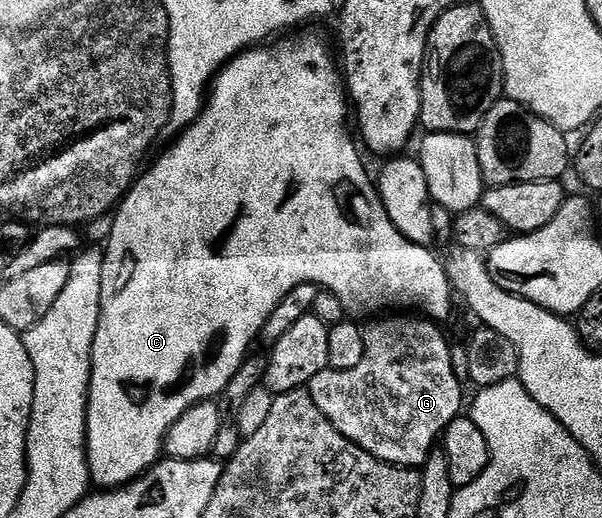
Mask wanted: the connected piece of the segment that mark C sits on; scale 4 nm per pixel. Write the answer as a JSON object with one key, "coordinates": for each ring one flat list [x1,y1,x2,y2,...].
{"coordinates":[[297,36,297,37,295,37,295,38,294,38,294,40,285,40,285,41,283,41,283,42,282,42,282,44,277,44,277,45,275,45,275,46,274,46,274,48,269,48,269,47,270,47,270,46,254,46,254,47,252,47,252,48,250,48,250,49,249,49,249,51,247,51,247,52,243,52,243,53,241,53,241,55,239,55,239,56,237,56,237,57,235,57,235,58,234,58,234,60,231,60,231,61,229,61,229,63,228,63,228,64,226,64,226,65,225,65,225,67,224,67,224,68,222,68,222,69,221,69,221,71,220,71,220,72,218,72,218,73,217,73,217,75,216,75,216,77,215,77,215,79,214,79,214,81,213,81,213,83,212,83,212,85,211,85,211,91,210,91,210,92,209,92,209,93,208,93,208,96,207,96,207,99,206,99,206,101,205,101,205,110,204,110,204,112,202,112,202,113,201,113,201,117,199,117,199,119,197,119,197,120,196,120,196,122,195,122,195,123,194,123,194,124,192,124,192,126,190,126,190,127,189,127,189,128,187,128,187,129,185,129,185,131,184,131,184,132,182,132,182,133,180,133,180,135,178,135,178,136,177,136,177,137,176,137,176,139,177,139,177,141,175,141,175,142,174,142,174,144,173,144,173,146,174,146,174,148,173,148,173,149,171,149,171,150,170,150,170,152,169,152,169,153,167,153,167,154,166,154,166,156,165,156,165,158,164,158,164,159,163,159,163,160,162,160,162,161,161,161,161,162,160,162,160,163,159,163,159,164,158,164,158,165,157,165,157,166,156,166,156,167,155,167,155,168,153,168,153,169,151,169,151,170,150,170,150,172,149,172,149,173,147,173,147,174,146,174,146,176,145,176,145,173,144,173,144,175,142,175,142,176,141,176,141,177,140,177,140,179,138,179,138,180,137,180,137,181,136,181,136,183,134,183,134,185,133,185,133,187,132,187,132,188,130,188,130,189,129,189,129,195,128,195,128,196,126,196,126,197,125,197,125,199,124,199,124,200,122,200,122,201,121,201,121,203,120,203,120,205,119,205,119,207,118,207,118,208,117,208,117,209,116,209,116,212,115,212,115,217,116,217,116,216,117,216,117,221,115,221,115,222,114,222,114,224,113,224,113,233,111,233,111,234,110,234,110,236,109,236,109,248,108,248,108,247,106,247,106,248,105,248,105,249,104,249,104,253,105,253,105,269,104,269,104,270,103,270,103,286,102,286,102,287,101,287,101,317,100,317,100,318,99,318,99,330,98,330,98,331,97,331,97,334,96,334,96,340,95,340,95,346,94,346,94,347,93,347,93,373,92,373,92,374,91,374,91,382,90,382,90,383,89,383,89,414,88,414,88,430,89,430,89,434,88,434,88,442,89,442,89,470,90,470,90,478,91,478,91,480,92,480,92,483,93,483,93,484,94,484,94,485,96,485,96,487,97,487,97,488,98,488,98,489,101,489,101,490,112,490,112,489,114,489,114,488,124,488,124,487,125,487,125,485,127,485,127,484,129,484,129,483,130,483,130,482,131,482,131,481,133,481,133,480,138,480,138,478,139,478,139,477,141,477,141,476,143,476,143,475,145,475,145,473,146,473,146,472,148,472,148,471,149,471,149,469,150,469,150,468,152,468,152,467,153,467,153,465,154,465,154,464,156,464,156,463,158,463,158,461,160,461,160,460,161,460,161,459,162,459,162,456,163,456,163,449,164,449,164,448,165,448,165,447,166,447,166,444,167,444,167,437,168,437,168,434,169,434,169,431,170,431,170,430,171,430,171,428,172,428,172,427,173,427,173,426,175,426,175,422,179,422,179,418,183,418,183,414,187,414,187,410,191,410,191,408,192,408,192,407,193,407,193,406,195,406,195,405,196,405,196,404,201,404,201,403,203,403,203,402,204,402,204,401,205,401,205,400,213,400,213,399,214,399,214,398,217,398,217,397,220,397,220,396,221,396,221,395,222,395,222,393,224,393,224,391,225,391,225,387,226,387,226,386,227,386,227,382,231,382,231,378,235,378,235,374,236,374,236,373,237,373,237,372,238,372,238,370,239,370,239,369,240,369,240,368,241,368,241,363,243,363,243,361,245,361,245,360,246,360,246,358,247,358,247,357,248,357,248,356,249,356,249,355,250,355,250,352,251,352,251,349,249,349,249,347,251,347,251,346,252,346,252,344,253,344,253,339,254,339,254,340,255,340,255,341,256,341,256,340,257,340,257,339,258,339,258,337,260,337,260,334,261,334,261,328,262,328,262,326,263,326,263,325,265,325,265,323,266,323,266,322,267,322,267,318,268,318,268,317,269,317,269,316,270,316,270,315,271,315,271,314,272,314,272,313,273,313,273,311,274,311,274,310,275,310,275,306,276,306,276,305,277,305,277,304,278,304,278,303,279,303,279,302,280,302,280,300,282,300,282,298,284,298,284,296,286,296,286,294,288,294,288,292,290,292,290,291,291,291,291,290,295,290,295,286,299,286,299,285,300,285,300,284,315,284,315,285,318,285,318,286,320,286,320,287,321,287,321,288,322,288,322,289,324,289,324,291,327,291,327,292,334,292,334,293,335,293,335,295,336,295,336,296,338,296,338,298,340,298,340,300,341,300,341,301,342,301,342,302,343,302,343,306,344,306,344,307,345,307,345,311,346,311,346,313,348,313,348,315,349,315,349,316,350,316,350,317,353,317,353,318,361,318,361,317,357,317,357,316,369,316,369,317,368,317,368,318,373,318,373,317,376,317,376,316,377,316,377,315,378,315,378,314,385,314,385,313,388,313,388,312,389,312,389,311,390,311,390,310,397,310,397,309,401,309,401,310,416,310,416,311,417,311,417,312,418,312,418,313,421,313,421,314,424,314,424,315,425,315,425,316,426,316,426,317,428,317,428,319,430,319,430,320,432,320,432,321,434,321,434,322,445,322,445,319,447,319,447,318,448,318,448,316,449,316,449,311,451,311,451,310,452,310,452,308,453,308,453,300,454,300,454,296,455,296,455,293,454,293,454,291,453,291,453,289,452,289,452,287,451,287,451,285,450,285,450,282,449,282,449,276,448,276,448,274,447,274,447,273,445,273,445,265,444,265,444,263,442,263,442,261,441,261,441,260,440,260,440,259,439,259,439,256,438,256,438,260,437,260,437,256,436,256,436,254,435,254,435,253,433,253,433,252,432,252,432,251,433,251,433,250,434,250,434,249,433,249,433,248,432,248,432,247,429,247,429,246,426,246,426,245,424,245,424,244,416,244,416,243,415,243,415,242,411,242,411,241,410,241,410,240,408,240,408,239,407,239,407,238,403,238,403,234,399,234,399,230,398,230,398,229,397,229,397,227,396,227,396,226,395,226,395,222,391,222,391,218,390,218,390,217,389,217,389,215,388,215,388,214,387,214,387,210,386,210,386,209,385,209,385,207,384,207,384,206,383,206,383,202,382,202,382,201,381,201,381,196,380,196,380,194,378,194,378,192,377,192,377,185,376,185,376,183,375,183,375,180,374,180,374,177,373,177,373,176,372,176,372,175,371,175,371,176,370,176,370,177,369,177,369,172,368,172,368,170,367,170,367,169,365,169,365,160,364,160,364,158,363,158,363,157,361,157,361,152,362,152,362,149,361,149,361,148,360,148,360,147,359,147,359,144,358,144,358,141,357,141,357,140,356,140,356,139,355,139,355,136,354,136,354,140,355,140,355,141,353,141,353,136,352,136,352,134,351,134,351,133,349,133,349,124,350,124,350,128,351,128,351,100,350,100,350,97,349,97,349,96,348,96,348,95,347,95,347,81,346,81,346,79,345,79,345,77,344,77,344,75,343,75,343,72,342,72,342,69,341,69,341,68,340,68,340,67,338,67,338,65,337,65,337,68,336,68,336,66,335,66,335,65,333,65,333,56,332,56,332,54,331,54,331,53,329,53,329,48,328,48,328,46,327,46,327,45,325,45,325,44,324,44,324,42,323,42,323,41,321,41,321,40,320,40,320,38,319,38,319,37,317,37,317,36]]}

